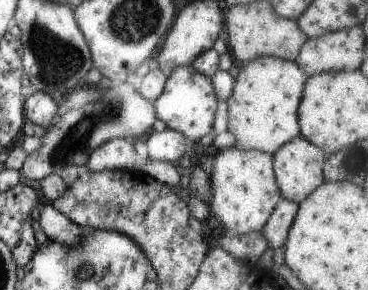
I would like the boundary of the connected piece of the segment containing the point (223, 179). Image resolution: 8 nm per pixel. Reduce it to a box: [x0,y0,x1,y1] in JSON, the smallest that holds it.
[208,147,282,235]

